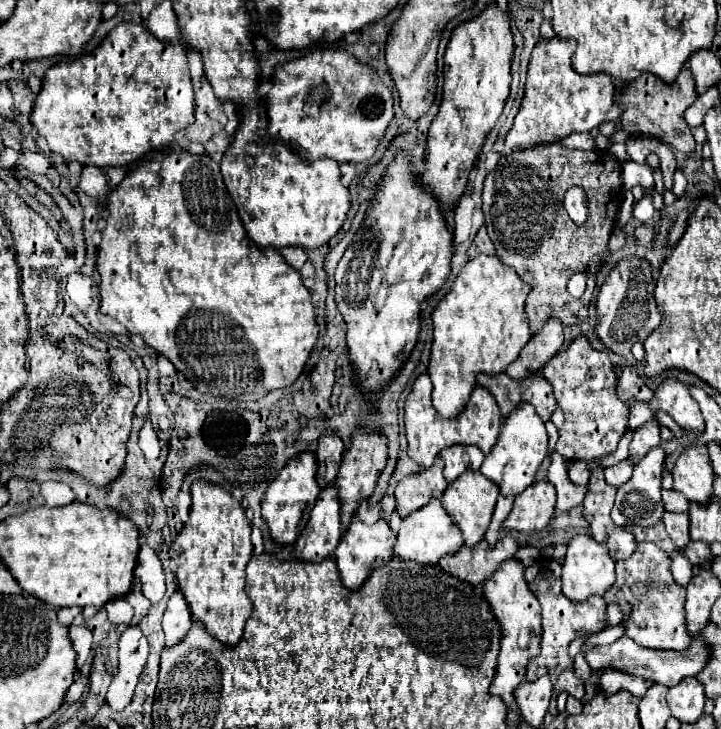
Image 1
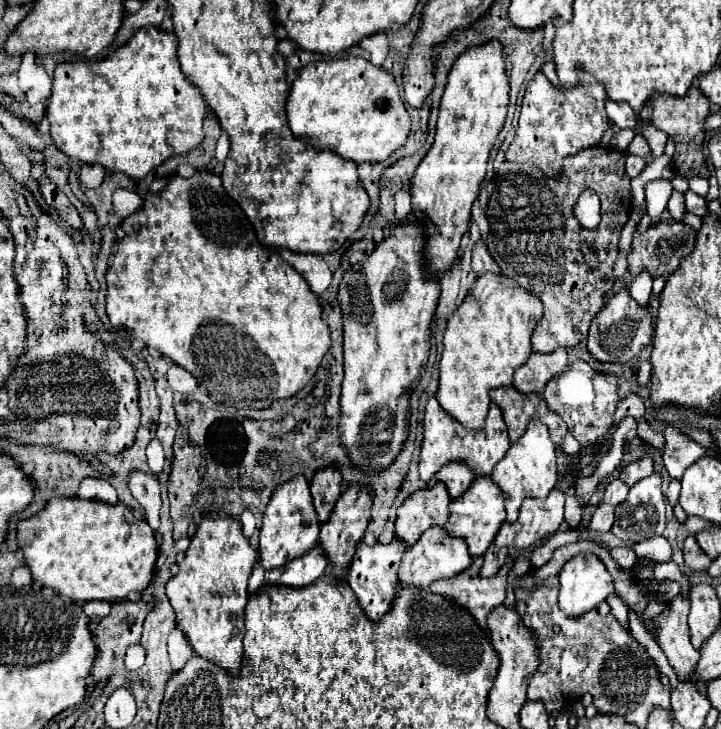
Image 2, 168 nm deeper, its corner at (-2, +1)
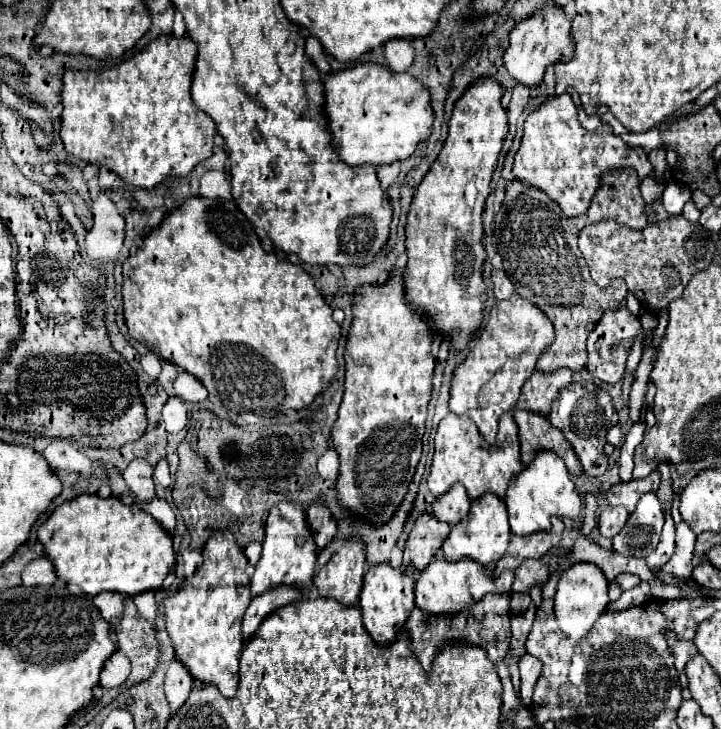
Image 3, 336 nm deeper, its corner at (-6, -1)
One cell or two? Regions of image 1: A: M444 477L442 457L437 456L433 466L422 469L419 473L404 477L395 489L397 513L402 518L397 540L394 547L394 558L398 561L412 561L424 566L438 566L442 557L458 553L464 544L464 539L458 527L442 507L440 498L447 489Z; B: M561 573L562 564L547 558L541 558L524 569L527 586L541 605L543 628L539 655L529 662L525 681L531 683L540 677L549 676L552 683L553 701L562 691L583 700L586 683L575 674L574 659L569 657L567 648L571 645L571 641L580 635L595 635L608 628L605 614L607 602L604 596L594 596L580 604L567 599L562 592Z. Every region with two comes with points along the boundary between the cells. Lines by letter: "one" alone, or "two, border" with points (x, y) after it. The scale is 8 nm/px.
A: two, border (439, 500), (432, 499), (420, 509), (402, 518)
B: one

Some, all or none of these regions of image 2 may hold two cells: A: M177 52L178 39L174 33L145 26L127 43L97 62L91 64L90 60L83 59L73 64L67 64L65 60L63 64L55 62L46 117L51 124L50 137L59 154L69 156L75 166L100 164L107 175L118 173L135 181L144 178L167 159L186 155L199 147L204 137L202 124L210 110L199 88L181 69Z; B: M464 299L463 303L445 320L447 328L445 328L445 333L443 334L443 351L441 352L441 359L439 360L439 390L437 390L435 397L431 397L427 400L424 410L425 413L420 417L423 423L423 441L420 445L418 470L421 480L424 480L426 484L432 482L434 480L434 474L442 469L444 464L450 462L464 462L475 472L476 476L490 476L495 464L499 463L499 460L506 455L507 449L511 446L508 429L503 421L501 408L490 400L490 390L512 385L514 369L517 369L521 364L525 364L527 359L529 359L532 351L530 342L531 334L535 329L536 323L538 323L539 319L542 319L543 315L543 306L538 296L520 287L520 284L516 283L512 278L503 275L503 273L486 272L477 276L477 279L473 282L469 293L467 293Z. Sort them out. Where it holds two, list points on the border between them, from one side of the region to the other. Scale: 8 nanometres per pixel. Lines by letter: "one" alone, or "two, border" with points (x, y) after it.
A: one
B: two, border (435, 396), (436, 401), (450, 415), (470, 430), (483, 425), (491, 402)

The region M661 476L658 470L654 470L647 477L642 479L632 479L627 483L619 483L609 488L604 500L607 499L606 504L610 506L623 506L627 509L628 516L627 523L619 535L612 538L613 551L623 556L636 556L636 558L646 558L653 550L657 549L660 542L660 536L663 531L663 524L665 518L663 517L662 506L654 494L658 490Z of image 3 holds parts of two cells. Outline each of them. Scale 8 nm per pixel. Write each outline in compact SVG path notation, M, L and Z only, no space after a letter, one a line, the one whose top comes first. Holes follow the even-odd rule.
M654 470L647 477L642 479L632 479L627 483L619 483L609 488L604 500L610 506L623 506L627 509L628 514L635 511L637 503L643 494L658 490L661 476L658 470Z
M653 492L643 494L623 530L612 538L612 550L623 556L649 556L660 542L665 524L663 514L657 495Z

